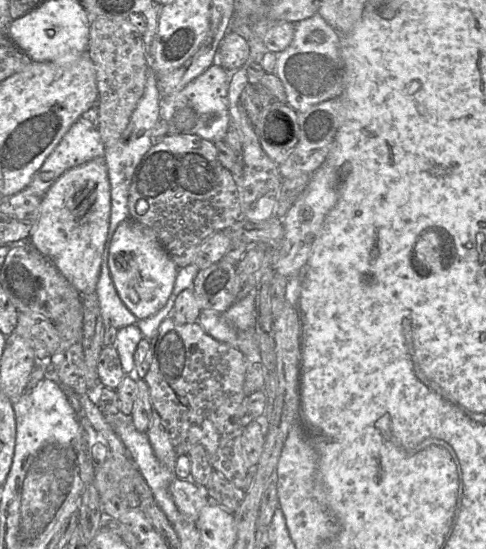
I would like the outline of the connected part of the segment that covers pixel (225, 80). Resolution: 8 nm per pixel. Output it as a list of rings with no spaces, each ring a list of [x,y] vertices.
[[[213,63],[201,75],[189,82],[182,90],[163,97],[160,101],[160,119],[174,124],[179,110],[189,107],[196,115],[195,123],[188,133],[198,135],[212,142],[225,140],[231,119],[229,115],[228,88],[231,74]]]

